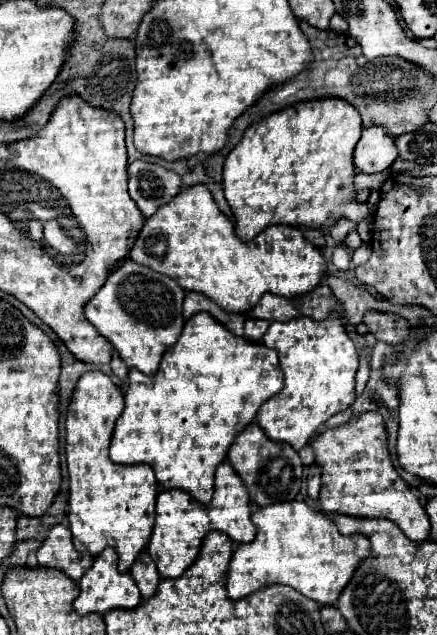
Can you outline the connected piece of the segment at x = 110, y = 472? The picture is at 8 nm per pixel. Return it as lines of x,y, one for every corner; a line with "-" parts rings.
91,370
83,374
71,396
67,414
67,468
69,468
69,528
73,532
75,550
89,556
99,556
103,548
115,548
119,556
119,570
129,572
139,552
151,538
155,524
155,496
159,484
155,472
147,464
123,466
109,458
111,432
115,420
123,414
123,394
113,380

